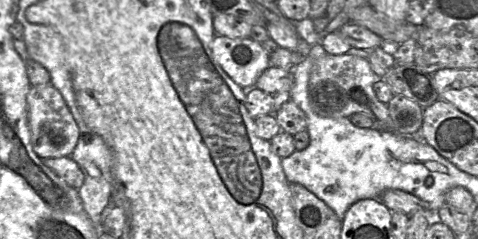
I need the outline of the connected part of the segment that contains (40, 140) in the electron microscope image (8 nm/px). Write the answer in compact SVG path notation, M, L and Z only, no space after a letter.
M51 84L31 86L27 97L28 125L34 152L41 158L70 157L79 138L79 128L61 93Z

